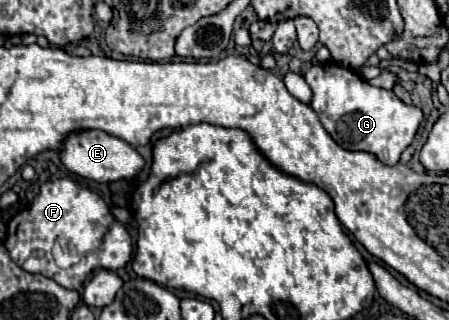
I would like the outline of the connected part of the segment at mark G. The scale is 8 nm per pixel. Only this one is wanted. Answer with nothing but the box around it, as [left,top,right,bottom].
[305,61,423,165]

